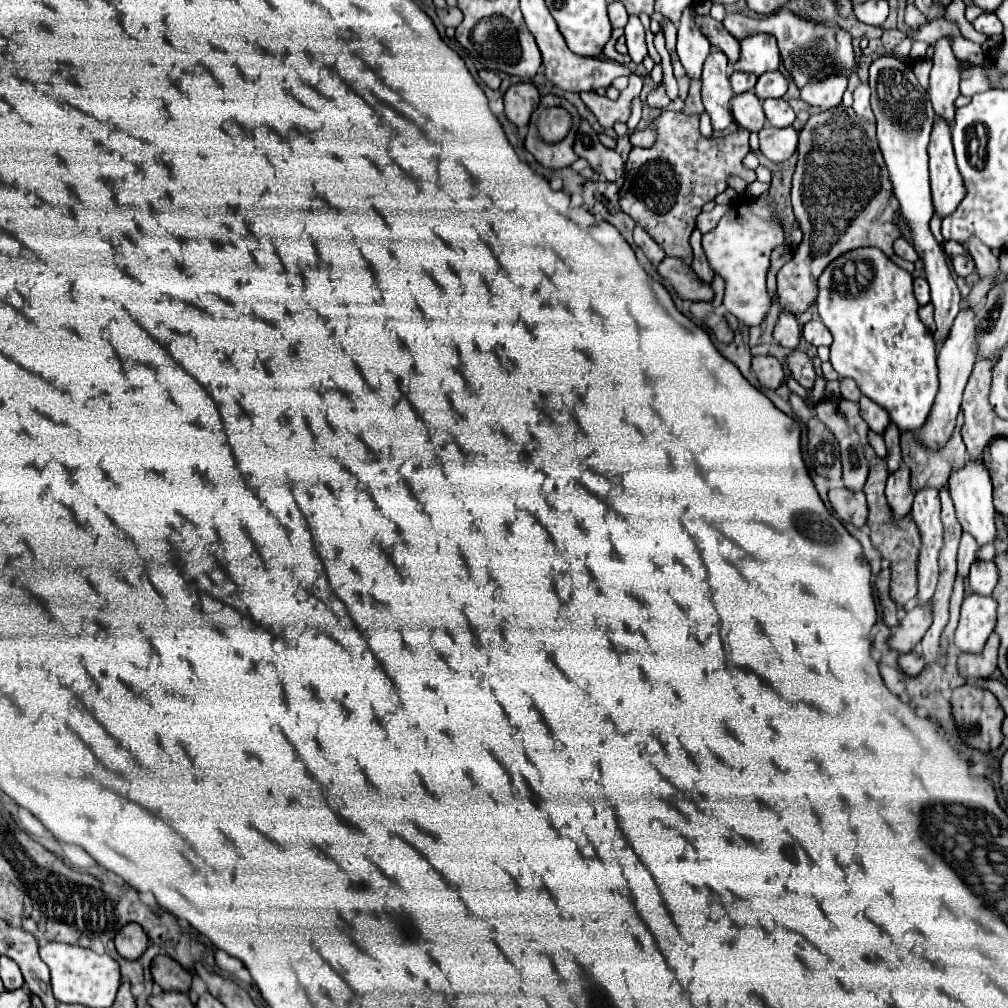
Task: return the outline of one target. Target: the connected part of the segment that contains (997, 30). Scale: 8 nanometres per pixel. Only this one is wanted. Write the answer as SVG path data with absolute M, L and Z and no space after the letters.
M981 14L977 20L973 20L973 28L977 32L987 34L987 36L993 36L993 34L1001 34L1003 32L1003 26L1001 26L1001 22L997 20L995 14Z

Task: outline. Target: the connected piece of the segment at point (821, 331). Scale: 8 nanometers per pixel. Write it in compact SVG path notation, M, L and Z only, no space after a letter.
M811 320L803 326L803 338L813 346L831 346L833 342L831 332L819 320Z

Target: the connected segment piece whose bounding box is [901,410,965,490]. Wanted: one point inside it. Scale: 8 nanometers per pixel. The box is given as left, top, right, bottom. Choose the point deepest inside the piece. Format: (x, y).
(928, 467)

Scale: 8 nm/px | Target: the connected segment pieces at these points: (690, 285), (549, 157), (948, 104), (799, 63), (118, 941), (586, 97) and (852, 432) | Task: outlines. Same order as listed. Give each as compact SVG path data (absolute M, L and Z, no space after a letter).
M663 258L663 262L657 266L659 274L669 280L675 288L675 292L683 300L713 300L713 288L711 284L697 278L691 266L681 262L679 258Z
M535 122L529 124L529 132L525 138L525 148L535 156L535 160L547 168L565 168L571 166L577 160L577 154L573 152L573 134L569 134L565 140L557 144L547 144L539 138Z
M939 38L933 48L935 48L935 54L933 54L933 70L929 78L929 98L931 98L933 110L941 118L953 122L955 118L953 102L961 94L959 92L961 62L953 54L951 38Z
M727 10L723 24L737 40L743 40L745 36L749 36L749 32L755 32L755 30L773 34L777 38L783 64L799 88L803 88L811 80L823 80L829 72L857 70L857 62L855 62L853 46L851 46L851 36L841 28L835 30L835 24L813 24L813 22L793 16L787 10L779 10L777 14L767 16L767 18L747 18L741 12Z
M129 922L127 926L123 926L115 936L115 948L123 958L137 960L147 948L147 936L143 928L135 922Z
M631 74L629 86L621 92L617 100L609 100L607 96L597 96L595 92L581 92L581 100L597 116L601 128L613 128L615 122L627 122L629 104L635 96L639 96L641 86L643 86L643 78L637 74Z
M823 398L821 402L817 402L815 408L819 420L823 420L823 424L837 436L839 446L841 446L841 464L843 464L843 482L849 490L863 490L867 476L869 476L869 460L865 458L865 446L869 444L867 440L867 432L869 426L865 424L865 420L859 416L859 404L857 402L849 402L845 398Z

